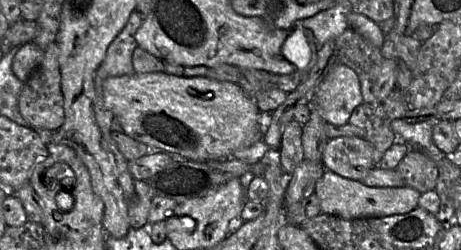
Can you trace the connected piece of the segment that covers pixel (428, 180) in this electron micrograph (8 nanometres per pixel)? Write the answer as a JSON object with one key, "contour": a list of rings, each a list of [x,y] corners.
{"contour":[[[410,149],[396,170],[403,178],[405,186],[414,188],[420,194],[436,188],[438,178],[436,161],[420,149]]]}

